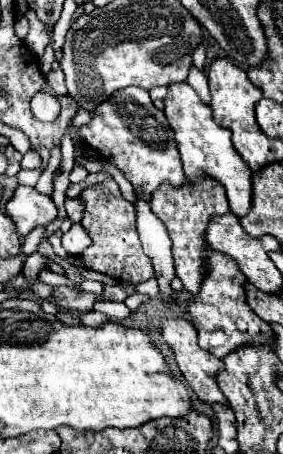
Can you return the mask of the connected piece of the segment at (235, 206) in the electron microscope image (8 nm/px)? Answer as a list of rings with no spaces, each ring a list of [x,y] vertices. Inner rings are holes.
[[[188,81],[172,83],[168,87],[168,95],[164,97],[164,105],[166,105],[164,113],[166,113],[168,125],[172,125],[186,177],[196,179],[198,175],[206,173],[206,175],[214,177],[216,181],[220,181],[226,187],[230,211],[234,215],[242,217],[248,211],[248,203],[252,199],[252,169],[236,153],[236,149],[230,141],[228,129],[214,123],[212,111],[200,101],[198,93],[188,85]]]

